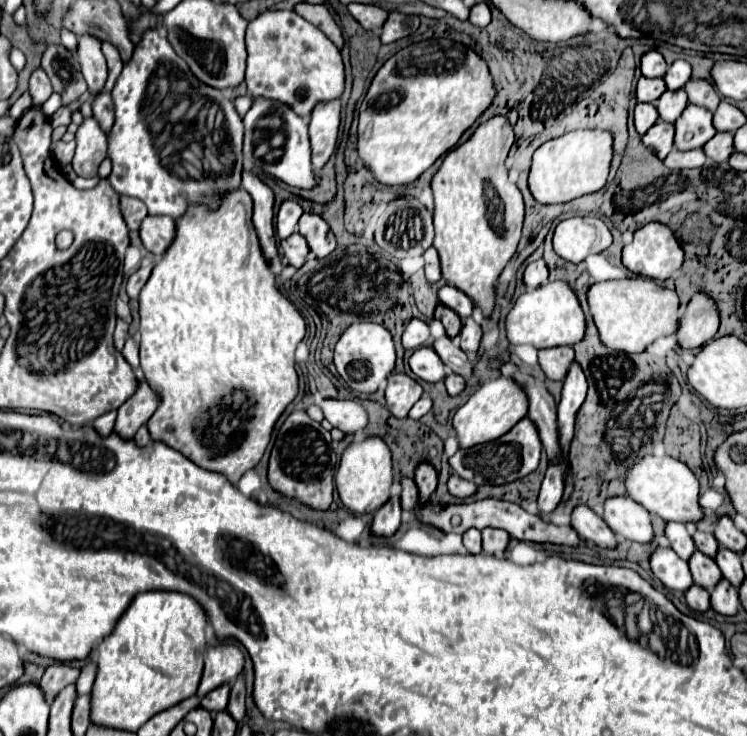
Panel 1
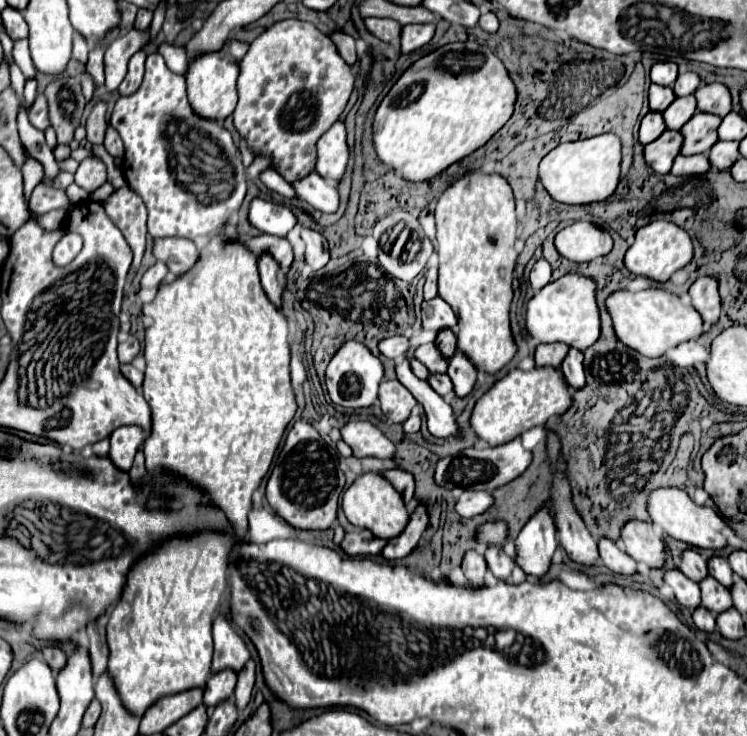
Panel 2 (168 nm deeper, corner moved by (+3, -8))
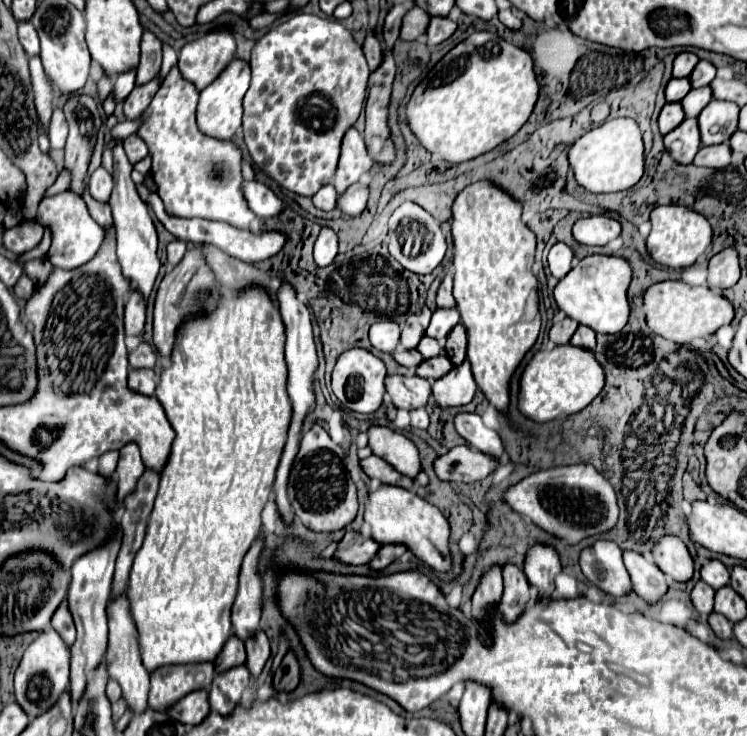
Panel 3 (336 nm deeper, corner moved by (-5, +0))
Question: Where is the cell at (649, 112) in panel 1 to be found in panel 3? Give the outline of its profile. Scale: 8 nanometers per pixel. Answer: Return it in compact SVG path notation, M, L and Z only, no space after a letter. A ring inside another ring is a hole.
M666 103L658 115L658 127L660 127L660 133L666 135L670 129L678 127L680 123L684 121L684 115L682 115L682 105L680 103Z

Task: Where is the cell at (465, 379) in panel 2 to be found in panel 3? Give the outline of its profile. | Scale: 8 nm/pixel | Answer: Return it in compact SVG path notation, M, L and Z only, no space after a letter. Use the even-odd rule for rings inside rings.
M468 359L462 365L454 367L442 379L436 379L432 385L436 403L442 407L460 407L460 405L470 403L476 389L478 389L478 385L474 381L472 367L470 367Z

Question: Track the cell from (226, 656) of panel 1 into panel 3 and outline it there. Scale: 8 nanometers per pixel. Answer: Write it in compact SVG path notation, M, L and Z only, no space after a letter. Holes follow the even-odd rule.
M256 541L250 551L244 557L242 571L240 571L240 585L238 585L238 595L232 605L232 627L234 635L242 641L250 639L260 621L260 605L262 605L262 581L256 573L258 567L258 557L262 551L262 541Z

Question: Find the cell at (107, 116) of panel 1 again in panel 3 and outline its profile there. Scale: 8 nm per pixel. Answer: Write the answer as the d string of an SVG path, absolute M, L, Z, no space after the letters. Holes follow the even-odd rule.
M130 135L124 139L124 151L126 151L130 163L138 163L148 155L148 147L138 135Z

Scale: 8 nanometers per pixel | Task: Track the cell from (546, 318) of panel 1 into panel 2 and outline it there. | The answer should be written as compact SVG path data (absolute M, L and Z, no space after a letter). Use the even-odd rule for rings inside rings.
M568 273L558 281L550 281L542 291L538 291L526 313L526 327L538 343L562 341L570 347L586 349L600 337L600 311L596 303L596 281L578 273Z

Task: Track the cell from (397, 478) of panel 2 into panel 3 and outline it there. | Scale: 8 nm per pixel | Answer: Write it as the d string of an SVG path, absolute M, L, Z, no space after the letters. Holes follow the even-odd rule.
M372 455L368 459L362 459L360 463L362 463L366 475L378 479L380 483L390 483L390 485L400 485L400 487L406 487L406 489L414 489L414 479L398 473L390 463L386 463L384 459L378 459L376 455Z

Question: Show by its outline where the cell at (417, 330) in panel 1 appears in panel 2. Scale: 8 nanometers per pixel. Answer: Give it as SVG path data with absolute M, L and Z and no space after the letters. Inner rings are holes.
M392 335L392 337L386 337L378 343L378 351L388 357L388 359L396 359L396 357L402 357L406 351L408 351L408 339L402 337L402 335Z

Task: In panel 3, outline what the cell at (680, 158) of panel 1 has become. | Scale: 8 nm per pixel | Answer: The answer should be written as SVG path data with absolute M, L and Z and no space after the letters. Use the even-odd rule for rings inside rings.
M718 143L718 145L702 147L696 153L696 157L694 157L694 165L700 165L700 167L722 169L728 163L730 163L730 147L728 147L728 143Z

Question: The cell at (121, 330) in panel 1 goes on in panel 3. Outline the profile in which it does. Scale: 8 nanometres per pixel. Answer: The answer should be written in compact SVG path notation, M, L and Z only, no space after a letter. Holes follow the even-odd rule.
M142 341L130 355L128 355L128 361L130 361L130 367L154 367L156 363L156 355L154 355L154 349Z

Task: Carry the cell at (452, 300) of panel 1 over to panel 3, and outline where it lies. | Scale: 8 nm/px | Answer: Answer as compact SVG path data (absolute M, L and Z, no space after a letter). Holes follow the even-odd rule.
M438 307L432 313L432 321L426 335L434 339L446 339L446 335L452 331L454 325L458 325L458 321L460 321L460 313L456 307L446 307L446 309Z

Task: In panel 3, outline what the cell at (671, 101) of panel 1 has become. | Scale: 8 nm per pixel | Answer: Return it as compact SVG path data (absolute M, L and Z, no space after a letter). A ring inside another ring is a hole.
M700 87L700 89L692 89L686 99L680 101L686 117L698 117L700 111L710 103L712 99L712 89L710 87Z

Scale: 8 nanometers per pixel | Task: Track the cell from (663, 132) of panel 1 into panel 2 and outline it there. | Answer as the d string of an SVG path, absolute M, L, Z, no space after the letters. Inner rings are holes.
M666 129L656 141L646 145L644 157L646 157L646 163L656 173L670 173L670 167L676 155L680 153L680 149L682 149L682 133Z

